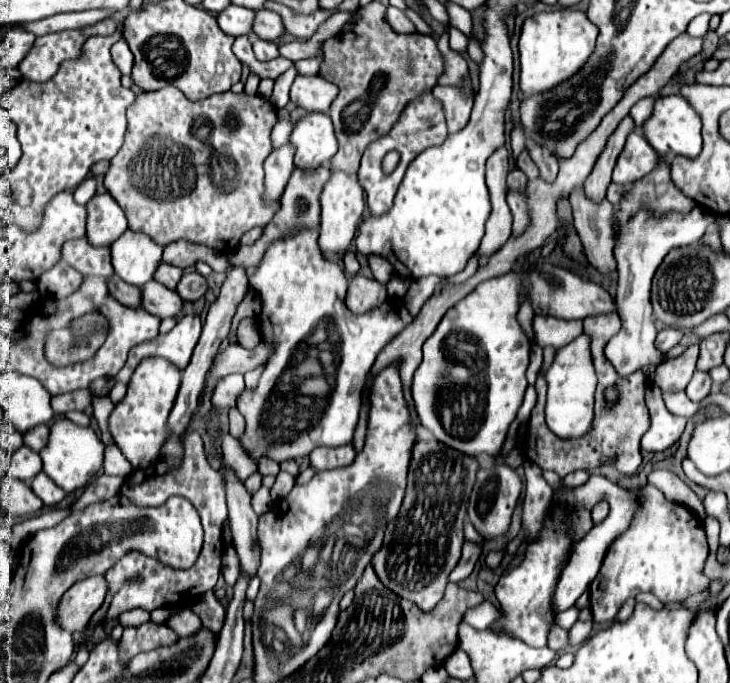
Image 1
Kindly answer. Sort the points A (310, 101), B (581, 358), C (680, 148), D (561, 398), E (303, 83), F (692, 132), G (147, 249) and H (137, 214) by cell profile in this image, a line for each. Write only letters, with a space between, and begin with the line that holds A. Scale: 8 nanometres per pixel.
A E
B D
C F
G
H

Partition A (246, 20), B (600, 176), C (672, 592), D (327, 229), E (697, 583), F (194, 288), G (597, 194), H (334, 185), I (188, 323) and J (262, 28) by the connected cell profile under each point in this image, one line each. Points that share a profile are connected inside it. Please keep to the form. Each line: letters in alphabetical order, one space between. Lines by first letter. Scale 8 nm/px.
A
B G
C E
D H
F
I
J

